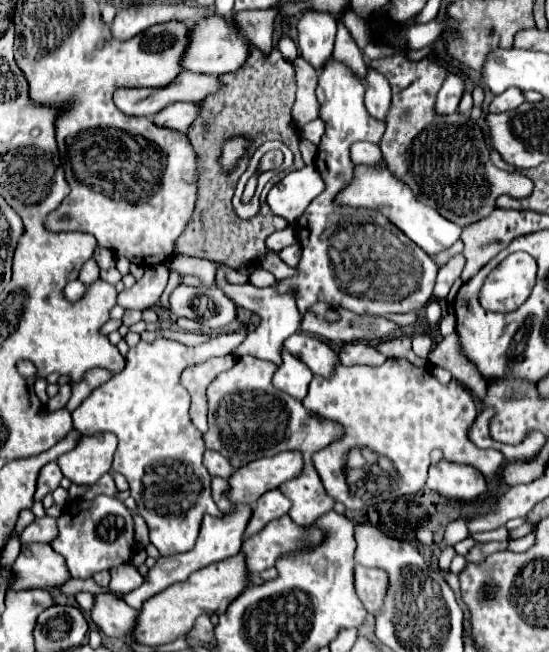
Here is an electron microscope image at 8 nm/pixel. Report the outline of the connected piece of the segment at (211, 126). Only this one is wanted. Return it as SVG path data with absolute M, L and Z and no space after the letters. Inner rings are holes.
M251 46L243 68L231 74L219 76L219 84L221 88L201 102L199 114L187 130L187 138L197 154L197 166L199 166L197 202L195 202L191 222L187 224L179 240L175 242L175 254L215 260L235 270L243 262L253 262L261 254L267 254L265 238L273 234L275 230L281 230L287 226L281 218L275 218L267 210L261 210L251 220L243 220L235 214L231 198L233 198L239 176L247 168L249 156L255 152L259 144L267 140L281 140L295 154L293 168L297 170L297 168L303 168L305 164L299 154L299 136L291 122L293 120L291 108L295 102L295 90L297 90L295 70L293 70L293 64L285 60L277 48L273 48L271 54L263 54L257 46ZM233 136L249 138L251 146L247 148L247 154L237 160L235 168L225 172L219 164L219 156L221 156L223 142L227 142Z

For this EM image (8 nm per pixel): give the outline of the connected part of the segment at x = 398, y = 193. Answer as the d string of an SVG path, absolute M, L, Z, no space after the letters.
M357 164L351 184L347 184L337 196L335 204L351 206L351 208L367 208L381 212L391 224L395 224L407 238L411 238L419 248L423 248L429 256L435 256L437 252L449 248L455 240L459 240L461 228L457 224L451 224L447 218L443 218L435 208L425 206L415 198L411 188L399 180L389 168L379 166L365 166Z

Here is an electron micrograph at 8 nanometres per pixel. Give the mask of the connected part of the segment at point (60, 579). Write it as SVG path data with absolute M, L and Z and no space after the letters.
M23 544L21 554L9 572L11 590L57 588L69 580L63 556L59 556L49 544Z

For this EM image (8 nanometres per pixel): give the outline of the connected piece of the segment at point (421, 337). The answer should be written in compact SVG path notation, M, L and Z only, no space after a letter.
M415 334L413 336L413 352L417 356L427 358L427 354L431 352L431 348L433 348L433 342L431 342L431 338L427 334Z

